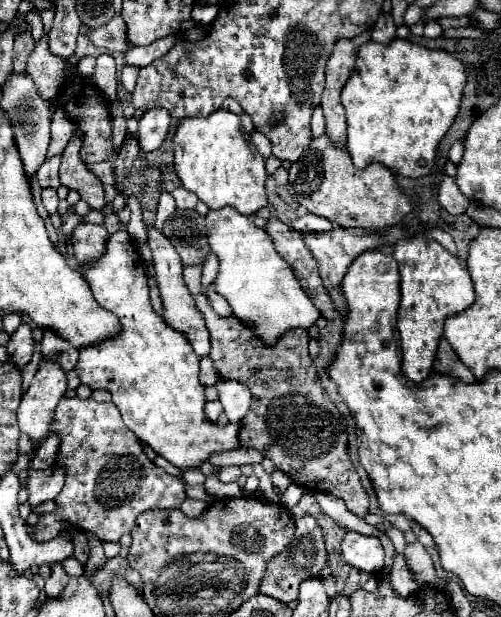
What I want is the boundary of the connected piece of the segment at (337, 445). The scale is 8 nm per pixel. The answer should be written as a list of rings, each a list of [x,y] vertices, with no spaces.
[[[183,266],[183,278],[211,334],[209,358],[221,378],[243,382],[253,394],[251,408],[239,428],[241,446],[261,452],[295,484],[335,494],[355,516],[363,518],[369,512],[369,496],[347,456],[347,424],[317,378],[307,350],[309,332],[305,328],[291,328],[275,346],[263,344],[235,316],[223,318],[215,314],[201,288],[201,270],[201,266]]]

